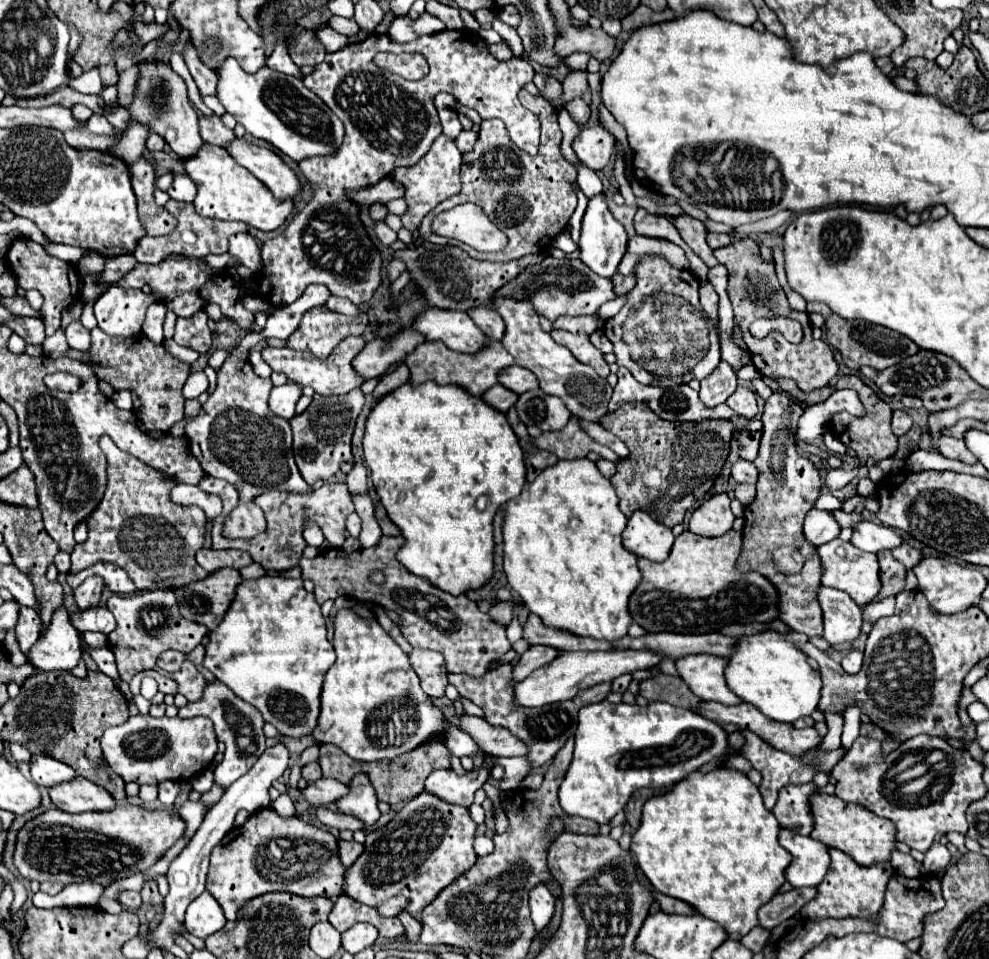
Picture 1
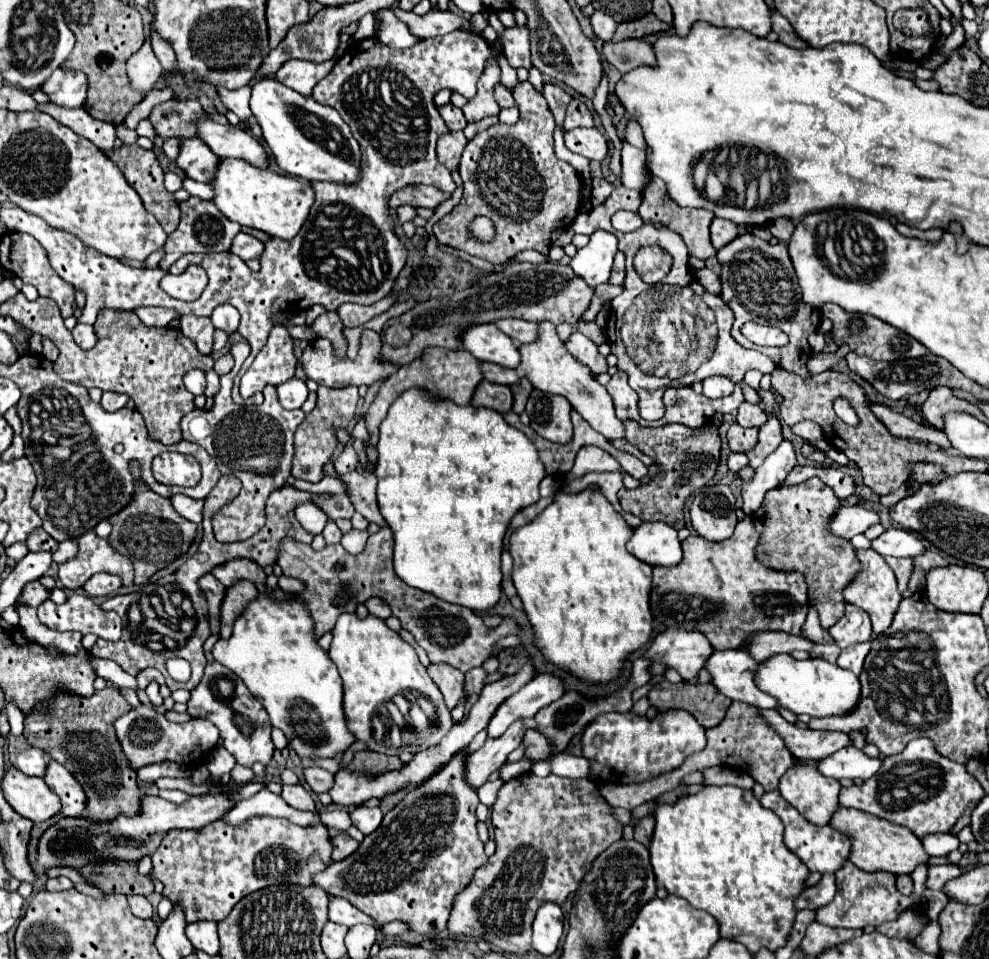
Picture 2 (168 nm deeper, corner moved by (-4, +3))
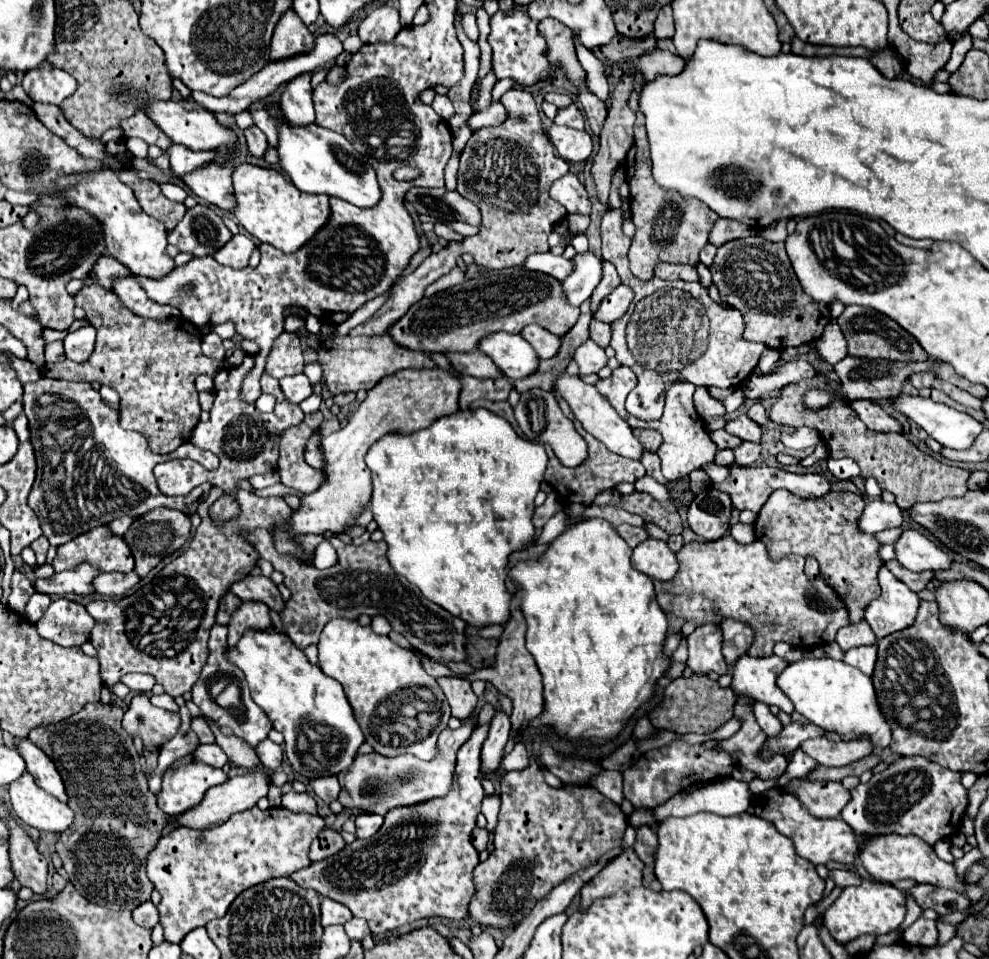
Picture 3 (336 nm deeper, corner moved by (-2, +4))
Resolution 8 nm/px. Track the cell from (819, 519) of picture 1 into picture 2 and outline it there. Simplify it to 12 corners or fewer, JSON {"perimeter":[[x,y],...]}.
{"perimeter":[[861,503],[841,507],[829,529],[851,539],[881,517]]}

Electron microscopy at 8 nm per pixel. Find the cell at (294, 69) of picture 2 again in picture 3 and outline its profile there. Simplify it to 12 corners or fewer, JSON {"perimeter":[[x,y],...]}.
{"perimeter":[[311,78],[283,84],[281,108],[295,122],[313,122]]}

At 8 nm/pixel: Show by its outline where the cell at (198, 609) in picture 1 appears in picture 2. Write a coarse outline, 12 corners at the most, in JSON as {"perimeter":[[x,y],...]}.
{"perimeter":[[249,581],[227,589],[221,605],[221,637],[233,633],[235,619],[259,597]]}

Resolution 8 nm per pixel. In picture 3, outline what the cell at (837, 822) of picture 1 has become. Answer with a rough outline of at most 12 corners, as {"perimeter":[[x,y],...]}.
{"perimeter":[[867,836],[859,862],[879,882],[963,878],[919,836]]}

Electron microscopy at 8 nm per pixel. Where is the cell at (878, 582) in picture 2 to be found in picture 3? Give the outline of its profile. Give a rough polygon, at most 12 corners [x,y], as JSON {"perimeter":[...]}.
{"perimeter":[[885,564],[865,620],[883,638],[913,624],[919,596]]}

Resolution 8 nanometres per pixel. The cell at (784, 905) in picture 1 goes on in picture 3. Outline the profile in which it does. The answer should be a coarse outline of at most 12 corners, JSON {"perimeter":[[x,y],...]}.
{"perimeter":[[829,870],[835,886],[859,884],[859,878],[847,870]]}

